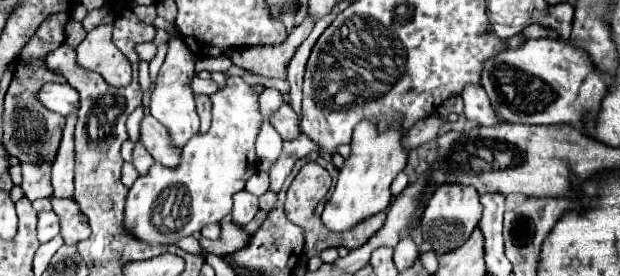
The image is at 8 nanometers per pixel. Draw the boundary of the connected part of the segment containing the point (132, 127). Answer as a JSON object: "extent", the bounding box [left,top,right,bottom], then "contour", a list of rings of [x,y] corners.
{"extent":[126,106,144,142],"contour":[[[139,106],[133,113],[131,113],[127,119],[126,127],[129,135],[129,139],[133,142],[139,139],[139,124],[144,117],[144,108]]]}

